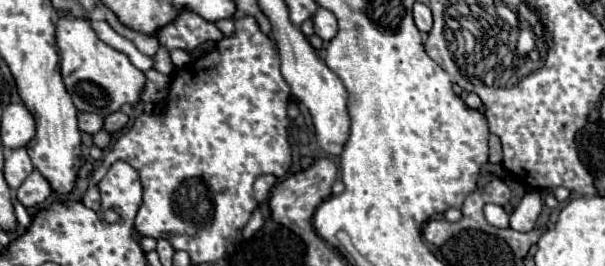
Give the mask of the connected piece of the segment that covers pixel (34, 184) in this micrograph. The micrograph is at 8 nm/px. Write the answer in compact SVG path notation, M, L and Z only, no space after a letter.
M33 170L33 172L25 178L23 186L19 186L19 190L17 190L17 200L19 200L25 208L31 208L31 206L35 206L35 204L41 204L49 194L51 194L49 182L41 176L39 170Z

